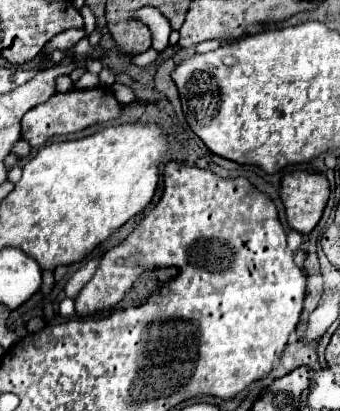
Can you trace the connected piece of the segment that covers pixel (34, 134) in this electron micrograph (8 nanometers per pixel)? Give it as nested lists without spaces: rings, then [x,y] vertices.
[[[73,89],[67,93],[55,93],[49,101],[29,109],[21,121],[21,137],[31,145],[31,147],[39,147],[45,141],[49,141],[49,137],[53,135],[65,135],[65,133],[75,133],[81,131],[93,123],[105,123],[111,121],[113,117],[119,117],[121,113],[121,105],[117,103],[117,99],[113,97],[111,89]]]

